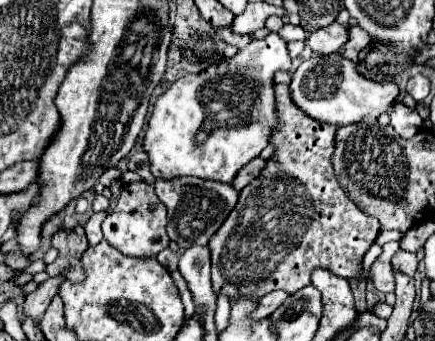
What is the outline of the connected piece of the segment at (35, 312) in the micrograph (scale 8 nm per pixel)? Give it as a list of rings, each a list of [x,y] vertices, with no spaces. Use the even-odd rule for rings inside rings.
[[[64,273],[62,275],[56,275],[56,277],[50,277],[42,285],[38,285],[38,289],[26,297],[24,313],[28,317],[32,317],[34,321],[38,321],[42,317],[42,313],[46,311],[46,307],[50,305],[52,297],[58,295],[58,289],[60,289],[62,281],[66,281],[66,275]]]

